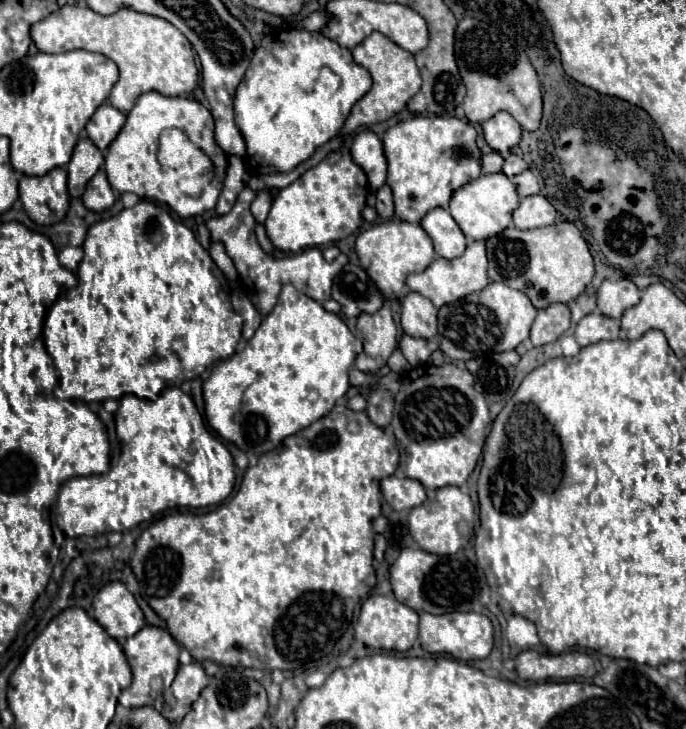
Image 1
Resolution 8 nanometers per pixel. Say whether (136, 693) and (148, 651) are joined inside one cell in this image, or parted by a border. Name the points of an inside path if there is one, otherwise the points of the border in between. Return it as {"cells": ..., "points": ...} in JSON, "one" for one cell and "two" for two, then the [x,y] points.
{"cells":"one","points":[[138,671]]}

